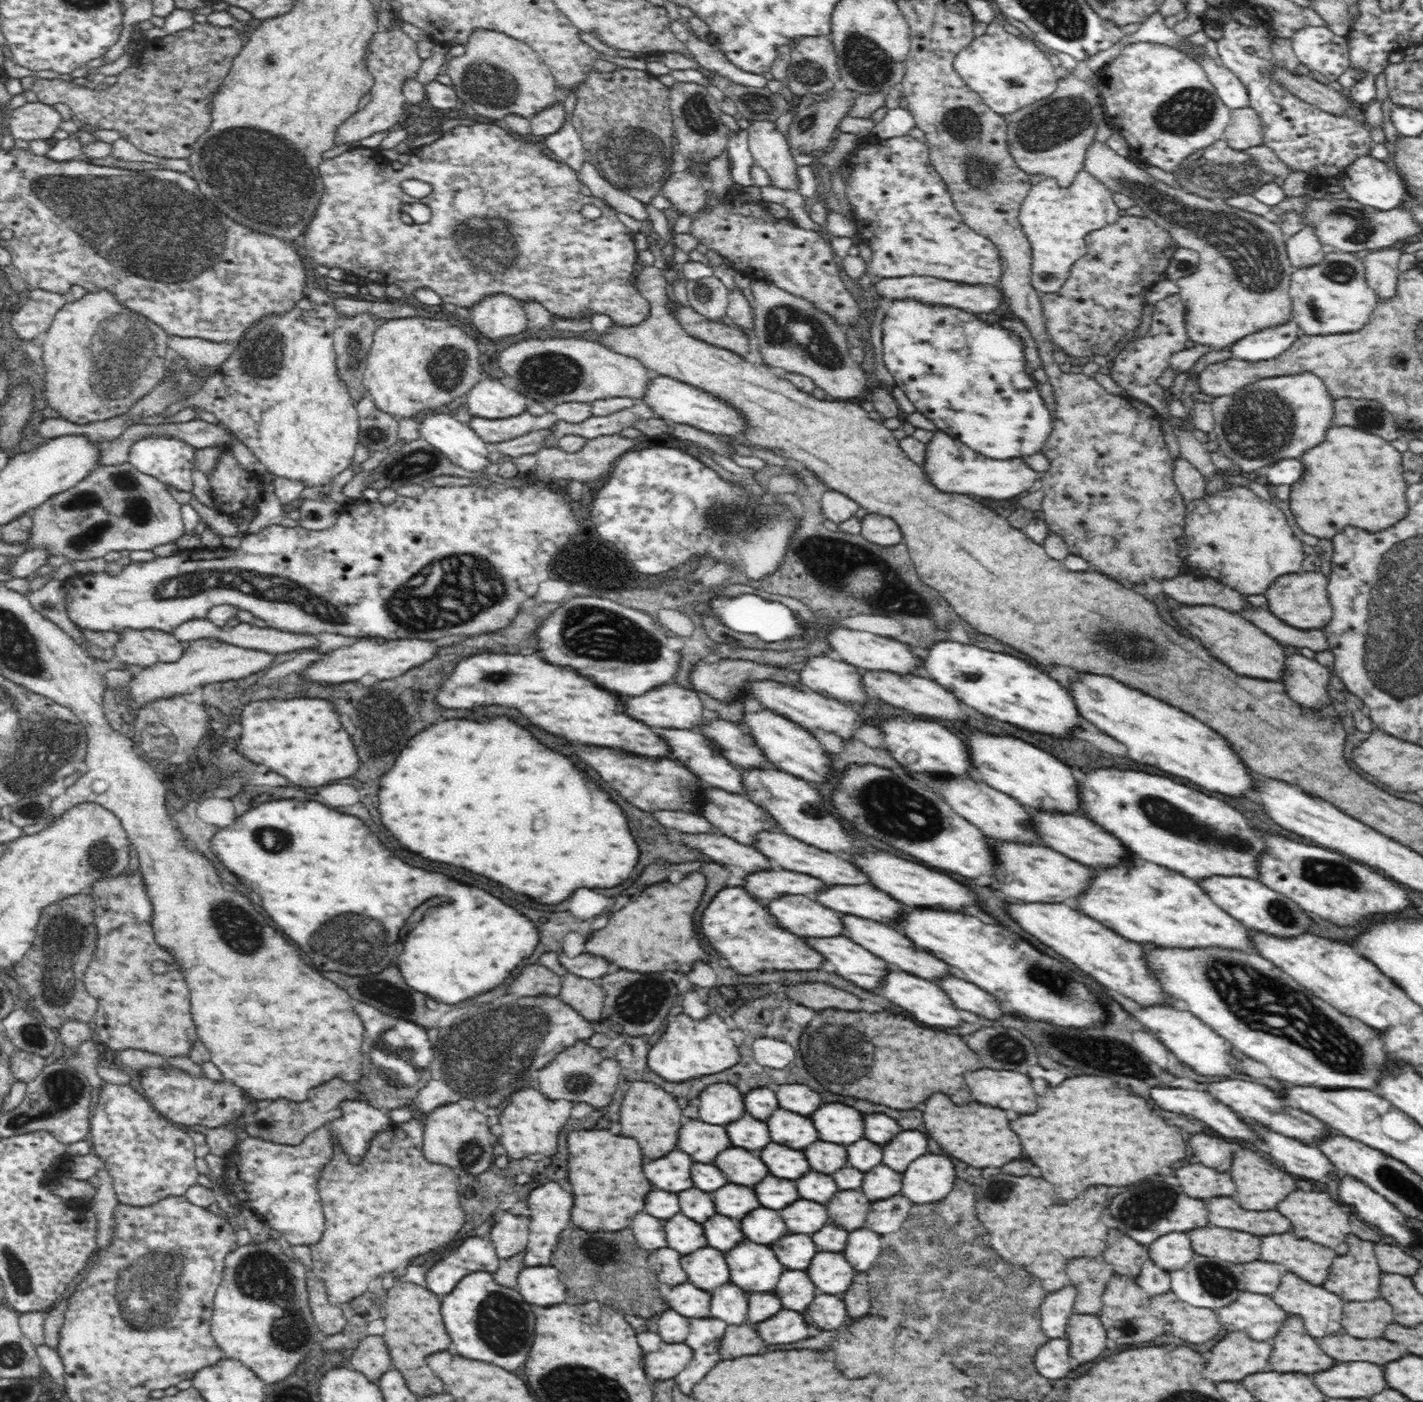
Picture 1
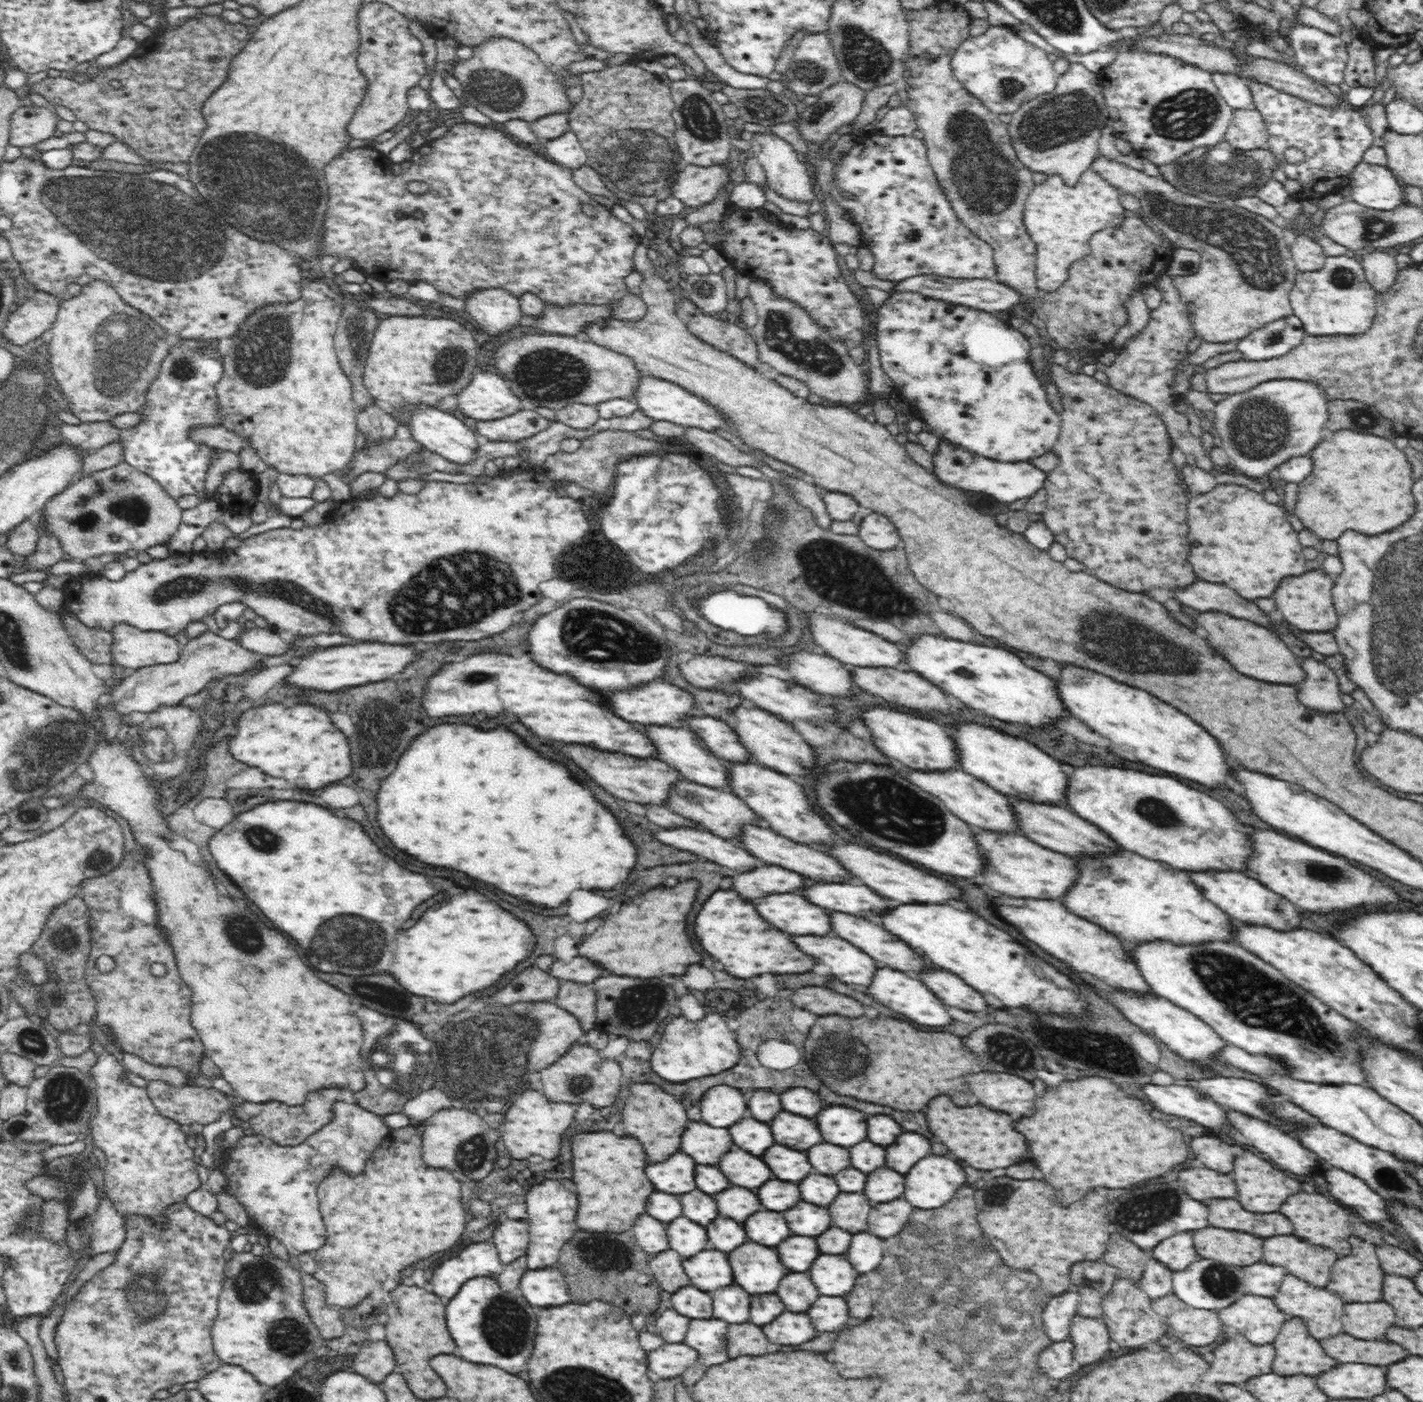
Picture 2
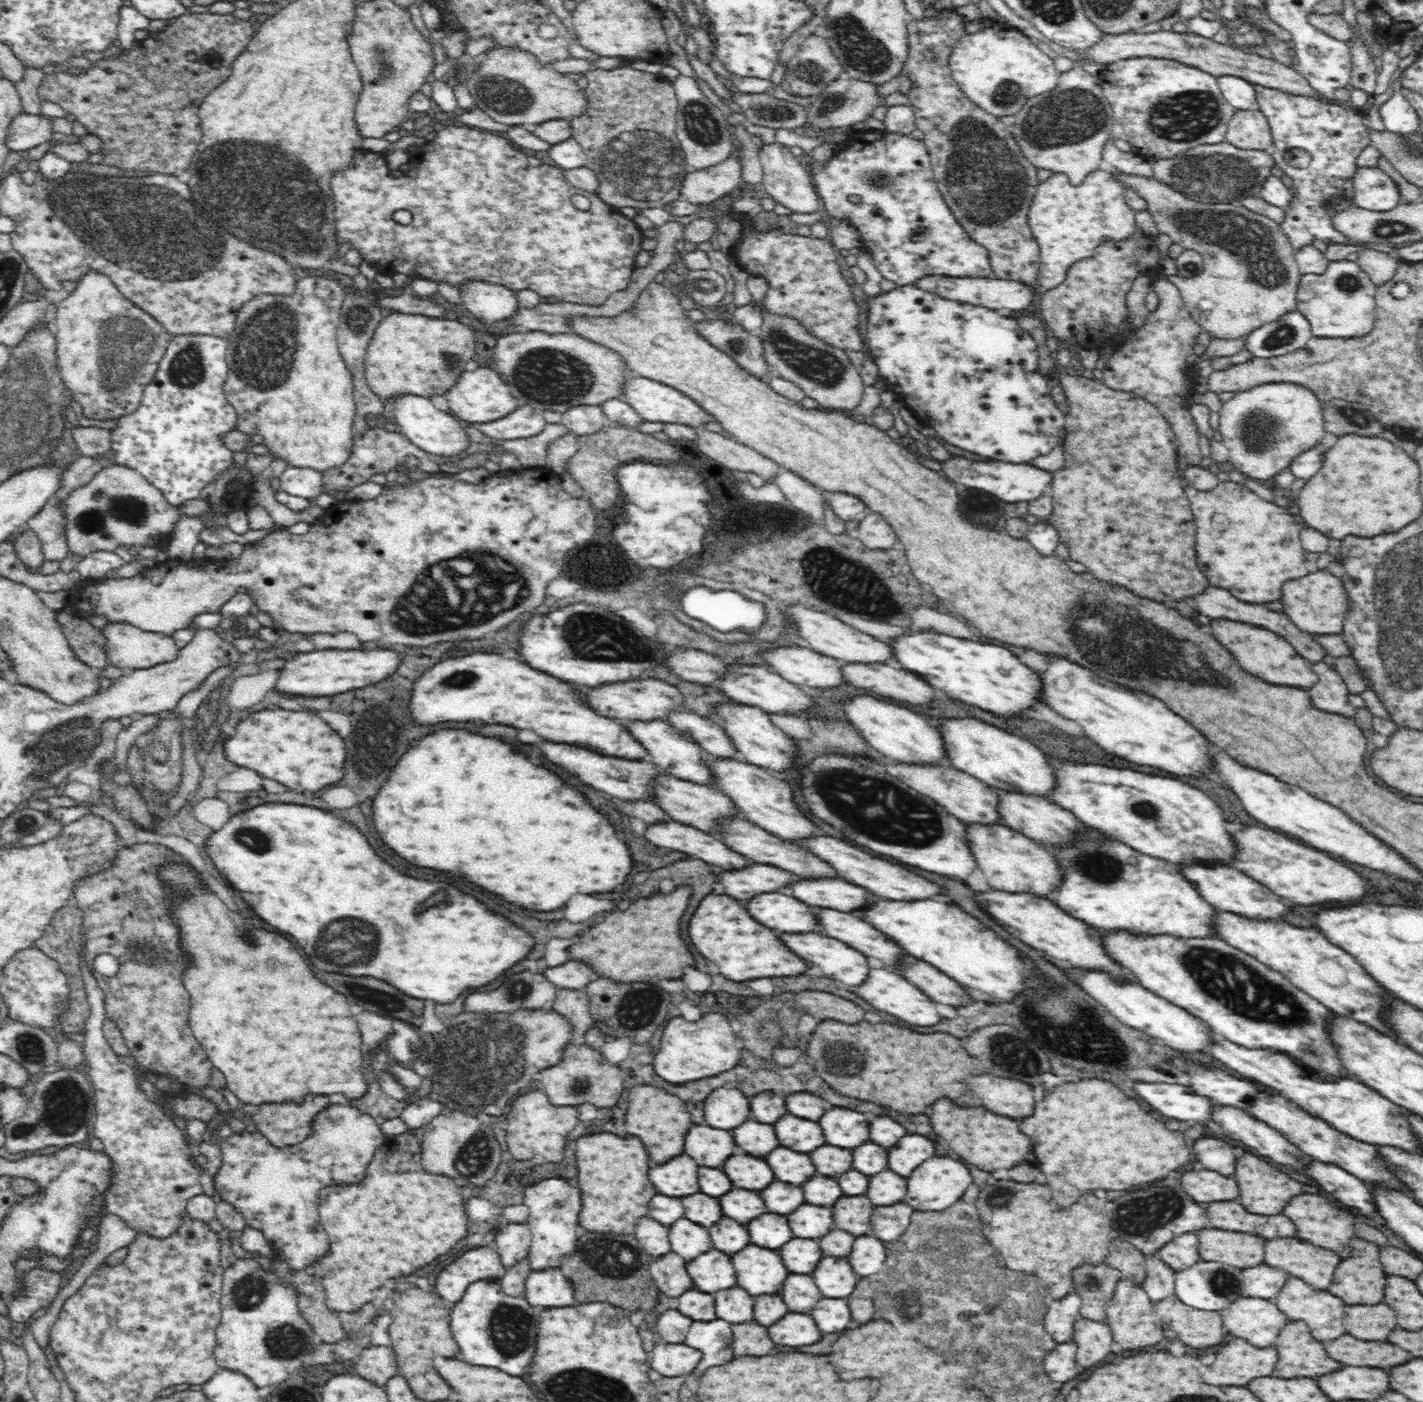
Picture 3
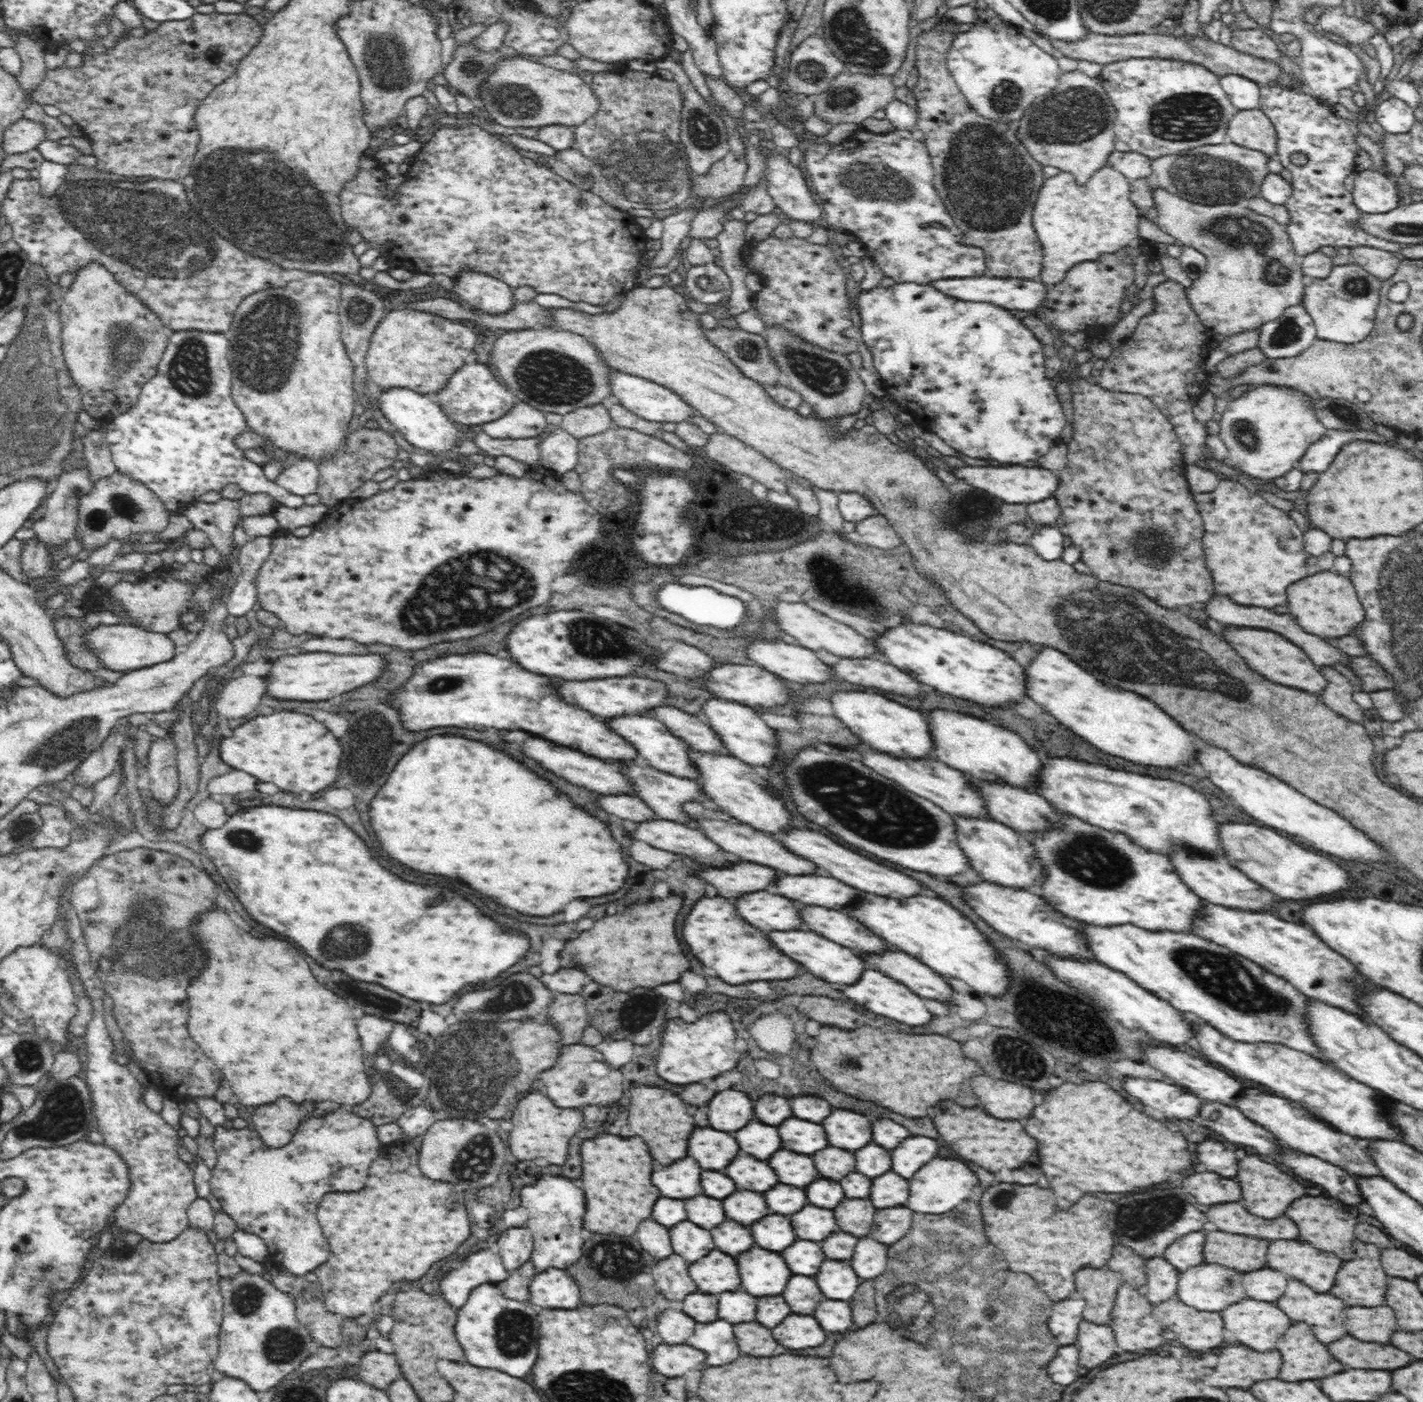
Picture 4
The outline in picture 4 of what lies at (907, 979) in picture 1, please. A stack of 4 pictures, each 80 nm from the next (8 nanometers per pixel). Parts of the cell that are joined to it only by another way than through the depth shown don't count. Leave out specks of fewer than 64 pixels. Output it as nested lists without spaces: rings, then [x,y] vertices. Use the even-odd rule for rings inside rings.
[[[866,970],[862,974],[862,978],[858,980],[858,984],[844,988],[843,992],[844,996],[862,1004],[864,1008],[868,1008],[876,1014],[884,1014],[892,1020],[898,1020],[898,1022],[904,1022],[904,1024],[910,1024],[910,1026],[924,1026],[924,1024],[930,1022],[930,1012],[924,1006],[922,998],[914,996],[914,992],[910,992],[910,988],[902,988],[902,984],[898,984],[896,980],[890,980],[890,978],[882,976],[882,972]]]

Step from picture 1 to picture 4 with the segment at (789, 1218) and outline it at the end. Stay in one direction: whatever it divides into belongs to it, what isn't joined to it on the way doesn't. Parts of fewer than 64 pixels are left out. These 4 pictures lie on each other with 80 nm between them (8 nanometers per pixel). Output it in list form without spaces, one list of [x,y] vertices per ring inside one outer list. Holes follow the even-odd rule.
[[[804,1206],[800,1212],[790,1216],[790,1222],[798,1238],[814,1242],[820,1242],[832,1232],[840,1230],[834,1220],[834,1214],[826,1208],[816,1208],[816,1206]]]

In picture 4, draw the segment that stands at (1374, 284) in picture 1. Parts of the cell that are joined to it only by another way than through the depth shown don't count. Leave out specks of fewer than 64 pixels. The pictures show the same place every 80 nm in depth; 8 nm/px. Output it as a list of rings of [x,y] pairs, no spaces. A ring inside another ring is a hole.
[[[1358,246],[1351,250],[1351,256],[1356,259],[1357,265],[1362,269],[1365,269],[1366,272],[1369,272],[1375,278],[1378,278],[1380,281],[1388,280],[1391,276],[1394,276],[1394,273],[1399,268],[1400,260],[1387,251],[1379,250],[1378,248],[1371,248],[1366,246]]]

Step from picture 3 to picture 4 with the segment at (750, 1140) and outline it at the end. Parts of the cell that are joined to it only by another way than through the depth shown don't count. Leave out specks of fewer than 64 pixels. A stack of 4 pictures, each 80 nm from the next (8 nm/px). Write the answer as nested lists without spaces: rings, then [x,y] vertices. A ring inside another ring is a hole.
[[[750,1122],[746,1128],[742,1128],[742,1132],[732,1132],[732,1136],[738,1140],[744,1152],[760,1160],[766,1160],[768,1156],[772,1156],[776,1150],[782,1148],[778,1130],[774,1126],[760,1122]]]

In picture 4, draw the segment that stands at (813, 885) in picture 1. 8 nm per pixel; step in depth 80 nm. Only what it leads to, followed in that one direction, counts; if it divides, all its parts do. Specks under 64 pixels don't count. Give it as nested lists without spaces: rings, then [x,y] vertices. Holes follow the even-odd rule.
[[[740,862],[732,868],[708,868],[702,870],[700,876],[716,886],[718,894],[724,898],[738,898],[746,892],[758,892],[766,890],[770,884],[774,884],[774,876],[778,876],[772,868]]]

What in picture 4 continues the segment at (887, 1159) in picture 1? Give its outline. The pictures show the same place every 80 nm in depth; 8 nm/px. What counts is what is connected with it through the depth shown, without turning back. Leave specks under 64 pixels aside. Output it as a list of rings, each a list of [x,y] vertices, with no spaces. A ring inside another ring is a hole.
[[[910,1136],[890,1154],[891,1170],[906,1180],[913,1179],[917,1175],[916,1170],[938,1154],[938,1142],[926,1136]]]

